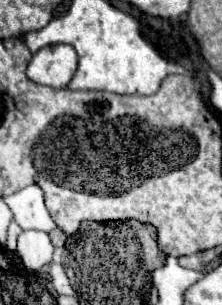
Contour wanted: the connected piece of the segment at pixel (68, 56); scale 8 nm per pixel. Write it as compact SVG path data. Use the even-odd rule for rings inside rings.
M50 45L34 53L28 65L28 77L46 87L64 89L76 73L76 51L70 45Z

